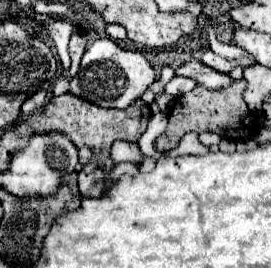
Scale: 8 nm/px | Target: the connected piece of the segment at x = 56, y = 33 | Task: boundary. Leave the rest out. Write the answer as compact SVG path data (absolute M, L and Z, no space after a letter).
M65 20L53 22L53 24L47 26L47 32L49 32L49 36L53 38L53 42L57 46L57 54L63 69L68 70L71 63L68 45L71 32L73 32L73 22L65 22Z

